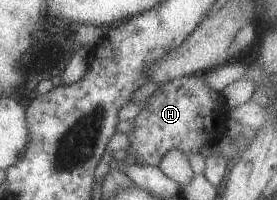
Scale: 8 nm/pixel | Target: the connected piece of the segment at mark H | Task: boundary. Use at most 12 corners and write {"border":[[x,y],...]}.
{"border":[[162,83],[135,117],[129,159],[157,167],[218,138],[220,94]]}

